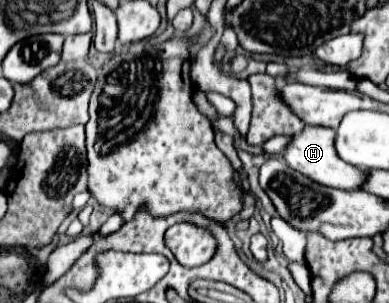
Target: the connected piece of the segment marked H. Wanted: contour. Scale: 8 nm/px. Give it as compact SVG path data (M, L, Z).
M323 126L305 128L299 136L295 136L291 144L285 148L285 160L293 170L301 172L313 182L319 182L329 188L339 188L339 190L361 190L361 186L367 182L369 176L365 170L355 168L339 158L339 154L335 152L335 130Z

